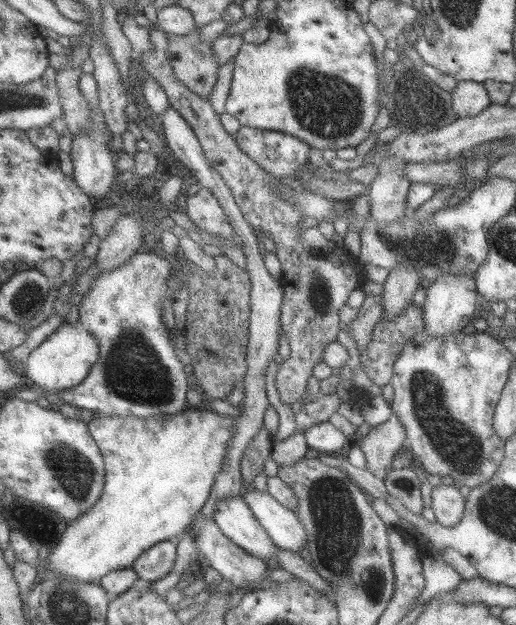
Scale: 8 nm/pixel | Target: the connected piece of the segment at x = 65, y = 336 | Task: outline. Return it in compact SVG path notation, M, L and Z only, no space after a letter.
M80 318L74 324L63 322L42 344L31 351L23 372L44 391L60 393L86 380L94 365L99 362L100 352L100 341L88 331Z

